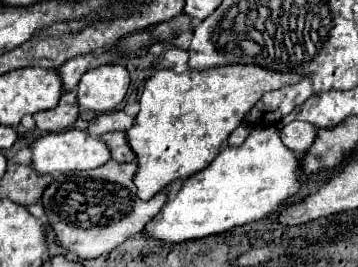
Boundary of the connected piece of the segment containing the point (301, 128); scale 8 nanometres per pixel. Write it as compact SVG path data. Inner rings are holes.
M292 121L280 131L282 143L296 155L302 155L314 143L314 137L316 137L316 127L306 121Z

